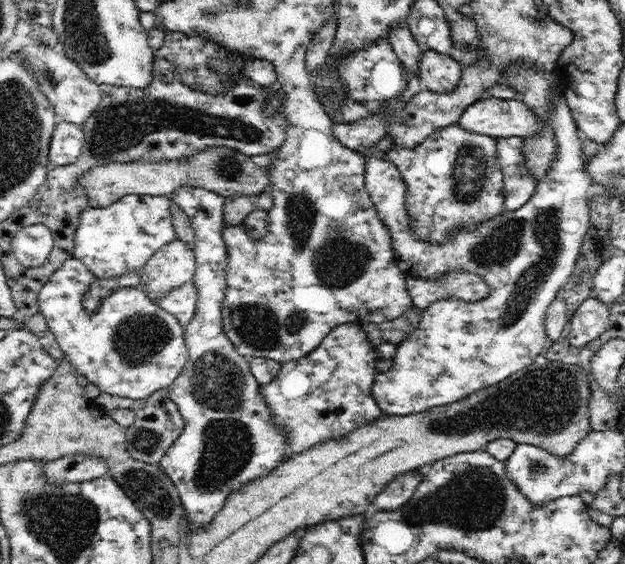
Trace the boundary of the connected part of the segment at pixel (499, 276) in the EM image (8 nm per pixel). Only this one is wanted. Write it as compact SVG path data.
M557 81L559 90L552 91L548 105L549 127L557 142L557 151L545 177L538 181L533 195L514 212L502 211L499 215L478 223L476 226L460 227L446 242L425 242L413 234L409 226L409 214L405 208L405 180L397 166L385 152L363 148L359 151L365 158L364 184L373 202L378 219L388 228L392 239L394 265L406 277L423 280L441 280L454 270L469 272L481 277L489 287L485 299L474 302L438 299L425 309L422 321L400 344L388 371L378 372L372 386L372 397L381 411L389 415L407 415L427 411L439 405L465 399L481 387L497 385L519 369L531 365L537 355L544 353L550 344L546 334L545 319L551 302L560 295L575 270L583 237L589 229L590 203L587 190L591 187L591 174L585 170L587 157L581 150L582 141L577 136L577 122Z

